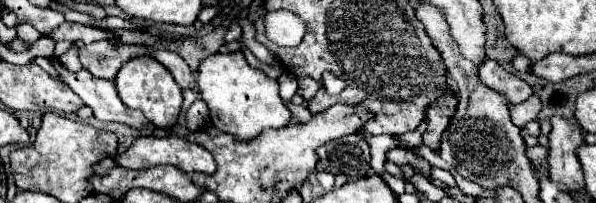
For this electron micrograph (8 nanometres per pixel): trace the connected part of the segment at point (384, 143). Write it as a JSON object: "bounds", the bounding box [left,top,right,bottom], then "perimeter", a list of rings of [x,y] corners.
{"bounds":[366,134,399,175],"perimeter":[[[381,134],[366,138],[370,146],[371,152],[371,168],[376,174],[382,175],[385,172],[385,163],[387,161],[386,152],[399,146],[399,141],[396,137]]]}

